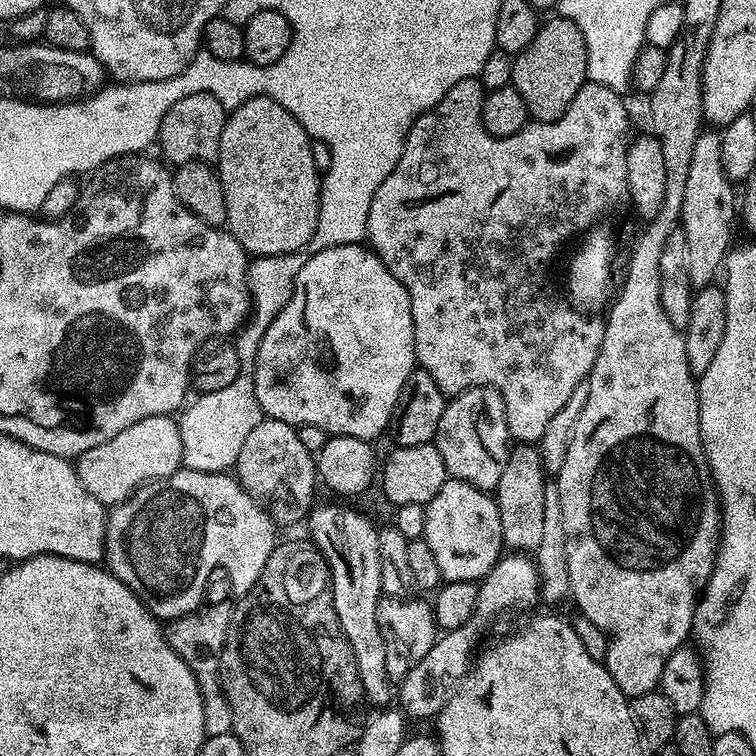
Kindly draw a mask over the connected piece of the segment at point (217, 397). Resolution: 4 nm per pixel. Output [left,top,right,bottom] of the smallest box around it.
[177,359,264,472]

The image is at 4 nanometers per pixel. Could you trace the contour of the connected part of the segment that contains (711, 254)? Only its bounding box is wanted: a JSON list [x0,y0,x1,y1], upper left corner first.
[680,130,738,289]

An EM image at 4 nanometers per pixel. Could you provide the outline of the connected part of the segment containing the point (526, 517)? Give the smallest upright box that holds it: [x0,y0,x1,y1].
[494,443,546,553]

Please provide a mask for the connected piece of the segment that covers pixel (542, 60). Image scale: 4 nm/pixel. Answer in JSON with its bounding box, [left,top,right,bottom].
[511,14,588,124]

